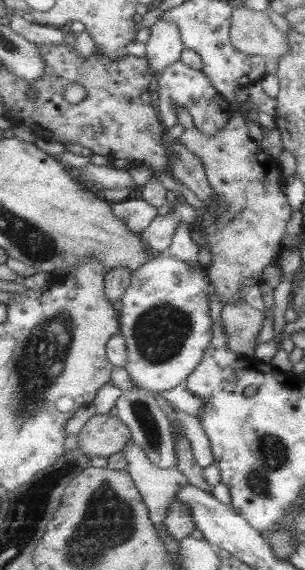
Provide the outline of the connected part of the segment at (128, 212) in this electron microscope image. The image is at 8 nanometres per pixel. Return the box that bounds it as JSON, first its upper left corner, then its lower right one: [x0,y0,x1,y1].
[114,196,160,234]

